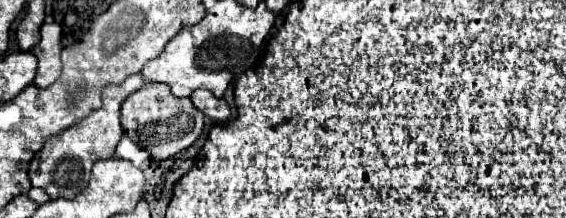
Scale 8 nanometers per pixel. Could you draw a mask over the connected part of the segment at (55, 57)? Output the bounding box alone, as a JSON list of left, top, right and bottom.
[31,23,63,89]

